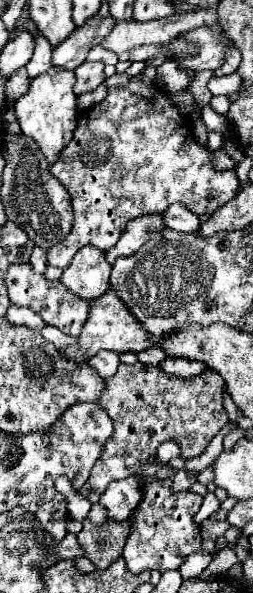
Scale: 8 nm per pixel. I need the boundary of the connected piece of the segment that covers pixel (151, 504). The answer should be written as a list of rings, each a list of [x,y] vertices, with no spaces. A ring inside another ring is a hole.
[[[149,458],[141,464],[137,476],[141,478],[141,488],[143,488],[143,500],[137,504],[137,508],[133,510],[131,520],[131,532],[127,538],[127,544],[123,548],[123,558],[127,562],[127,568],[135,574],[143,572],[143,570],[173,570],[179,568],[181,562],[193,554],[201,550],[201,530],[195,524],[193,516],[197,514],[197,510],[201,508],[203,498],[195,492],[173,492],[171,482],[175,478],[175,468],[171,464],[163,464],[159,458]],[[165,468],[167,470],[167,478],[159,480],[157,478],[157,470]]]

